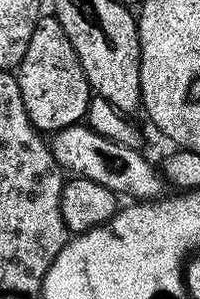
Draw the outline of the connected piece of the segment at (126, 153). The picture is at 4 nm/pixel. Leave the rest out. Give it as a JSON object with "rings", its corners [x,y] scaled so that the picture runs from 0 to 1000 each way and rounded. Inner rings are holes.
{"rings":[[[380,415],[320,435],[270,438],[245,485],[255,518],[285,548],[315,559],[340,585],[385,595],[440,595],[485,615],[525,615],[585,656],[615,649],[635,669],[680,676],[770,676],[820,659],[825,599],[745,532],[710,512],[710,498],[585,482],[585,468],[545,468],[430,415]]]}

